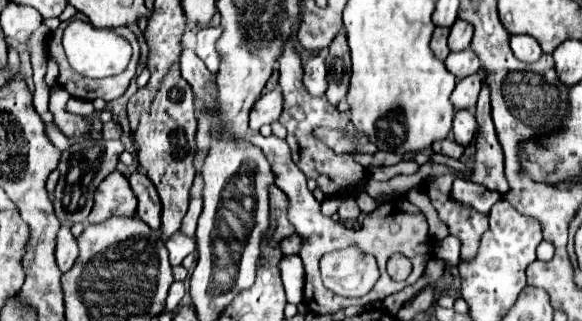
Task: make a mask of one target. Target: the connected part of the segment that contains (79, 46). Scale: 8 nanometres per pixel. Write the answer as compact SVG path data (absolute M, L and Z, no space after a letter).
M78 19L66 27L62 43L64 43L64 51L74 71L78 71L80 75L92 77L92 79L102 79L102 77L122 73L132 55L132 47L124 37L120 37L112 29L96 29L94 25L78 21Z

